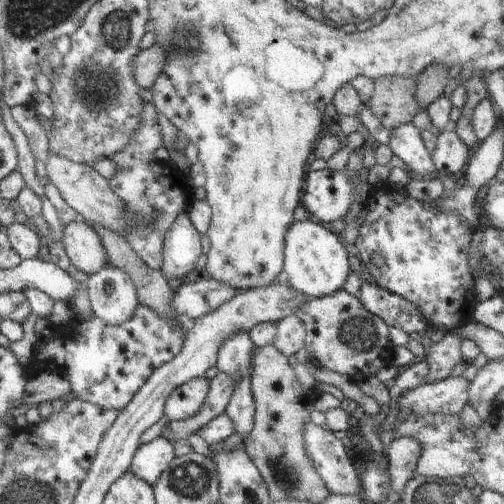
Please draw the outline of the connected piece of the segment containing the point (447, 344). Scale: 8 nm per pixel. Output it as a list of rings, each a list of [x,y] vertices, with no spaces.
[[[444,334],[440,342],[432,343],[428,348],[425,359],[430,367],[426,376],[428,383],[432,384],[449,378],[451,370],[463,362],[460,351],[462,340],[464,338],[458,334]]]

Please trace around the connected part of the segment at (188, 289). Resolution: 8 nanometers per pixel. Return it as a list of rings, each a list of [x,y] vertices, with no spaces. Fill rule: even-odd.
[[[205,276],[194,284],[177,283],[173,291],[172,310],[195,320],[214,312],[240,292],[238,288]]]

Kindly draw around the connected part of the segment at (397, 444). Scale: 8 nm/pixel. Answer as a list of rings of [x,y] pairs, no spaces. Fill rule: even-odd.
[[[412,436],[398,438],[386,449],[390,491],[402,495],[408,480],[416,476],[417,462],[422,454],[420,442]]]

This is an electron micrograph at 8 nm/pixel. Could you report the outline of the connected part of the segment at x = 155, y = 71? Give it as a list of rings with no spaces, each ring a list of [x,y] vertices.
[[[158,44],[136,54],[134,58],[134,80],[143,89],[151,89],[156,78],[162,74],[166,64],[166,50]]]

